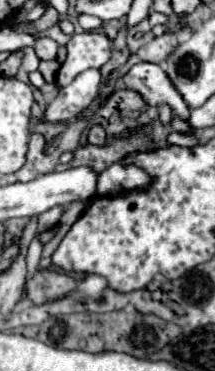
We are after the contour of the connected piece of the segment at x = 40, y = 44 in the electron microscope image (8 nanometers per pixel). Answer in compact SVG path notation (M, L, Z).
M35 39L35 49L37 49L37 57L39 59L57 59L57 49L59 45L53 41L53 39Z

